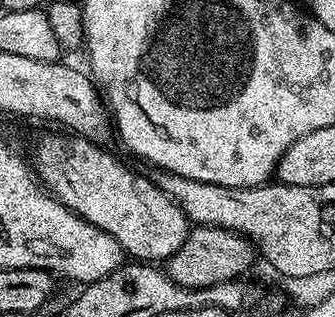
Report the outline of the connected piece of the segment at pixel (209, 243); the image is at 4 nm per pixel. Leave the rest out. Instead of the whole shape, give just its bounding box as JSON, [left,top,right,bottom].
[165,225,257,289]

